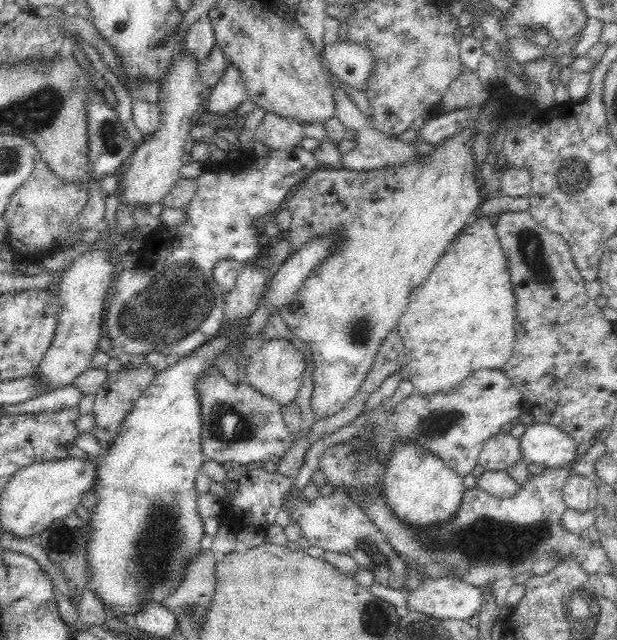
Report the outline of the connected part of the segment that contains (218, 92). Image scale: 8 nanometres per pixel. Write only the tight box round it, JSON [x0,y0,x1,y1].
[204,62,248,118]

